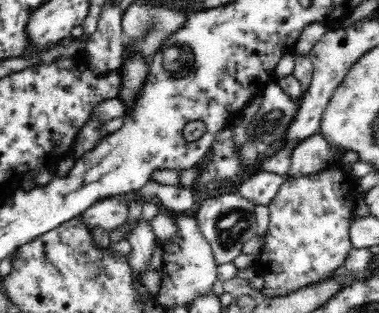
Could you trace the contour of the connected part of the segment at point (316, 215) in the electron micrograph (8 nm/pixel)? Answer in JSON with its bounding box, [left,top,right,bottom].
[253,169,353,296]

